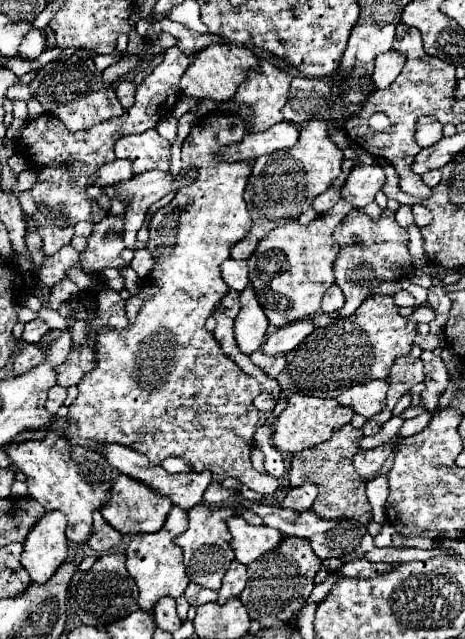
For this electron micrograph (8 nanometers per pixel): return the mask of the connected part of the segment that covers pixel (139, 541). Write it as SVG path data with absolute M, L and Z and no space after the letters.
M173 506L173 510L167 516L165 526L159 532L131 536L131 542L129 542L129 548L127 548L127 570L137 582L139 606L143 610L151 610L151 606L163 596L179 598L185 592L185 588L189 584L189 578L185 574L181 550L179 550L179 546L173 544L173 538L177 534L181 534L183 530L187 530L187 512L181 510L179 506Z

